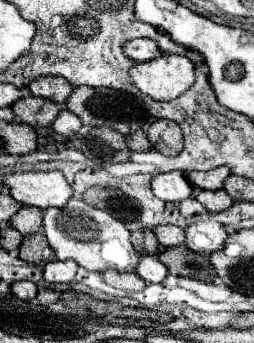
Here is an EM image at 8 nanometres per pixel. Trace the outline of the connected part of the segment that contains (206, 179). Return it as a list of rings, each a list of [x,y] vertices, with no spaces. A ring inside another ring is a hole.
[[[216,167],[216,169],[210,169],[210,171],[190,171],[188,181],[192,179],[192,183],[200,189],[216,191],[216,189],[222,189],[222,183],[228,175],[230,175],[228,167]]]

